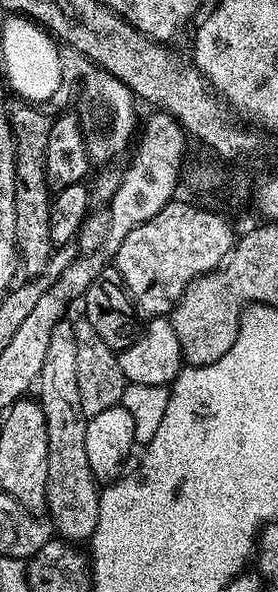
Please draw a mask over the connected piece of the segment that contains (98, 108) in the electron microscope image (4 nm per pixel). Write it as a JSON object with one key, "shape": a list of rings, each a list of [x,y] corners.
{"shape":[[[92,67],[92,70],[89,71],[88,74],[84,77],[84,90],[80,93],[80,109],[78,108],[78,116],[80,119],[80,128],[84,131],[84,142],[86,143],[86,151],[88,152],[88,160],[89,162],[96,163],[96,161],[104,161],[100,163],[112,163],[116,156],[119,155],[120,152],[123,151],[124,148],[128,145],[128,140],[132,137],[132,132],[137,132],[138,129],[138,121],[136,125],[136,105],[137,102],[134,100],[134,94],[131,90],[128,89],[126,83],[122,83],[117,79],[114,75],[110,75],[107,69],[103,67]]]}

